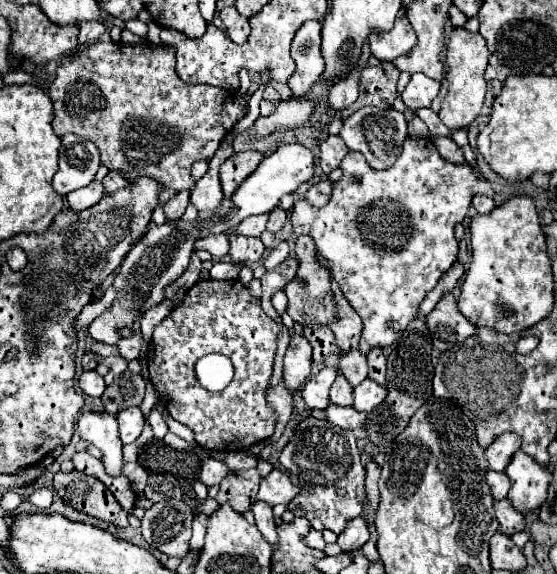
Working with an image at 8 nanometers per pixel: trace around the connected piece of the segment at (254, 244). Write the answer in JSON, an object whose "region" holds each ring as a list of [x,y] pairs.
{"region":[[[239,234],[229,236],[229,256],[235,264],[239,264],[239,262],[255,264],[263,258],[263,254],[265,254],[265,246],[263,246],[261,238],[239,236]]]}

